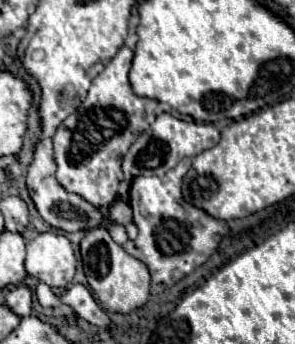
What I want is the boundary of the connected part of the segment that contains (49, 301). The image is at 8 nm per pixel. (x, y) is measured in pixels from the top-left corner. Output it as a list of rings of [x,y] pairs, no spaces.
[[[38,282],[36,288],[34,288],[34,292],[36,292],[36,296],[38,296],[38,300],[40,300],[42,306],[58,306],[60,304],[60,298],[44,282]]]

